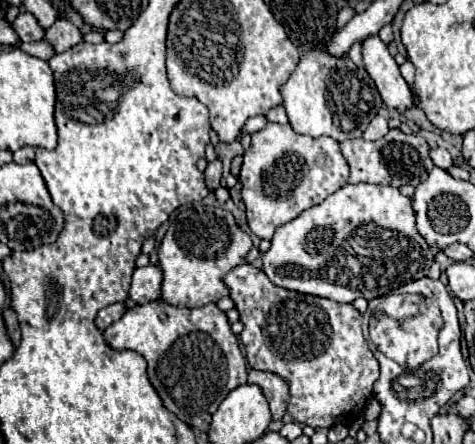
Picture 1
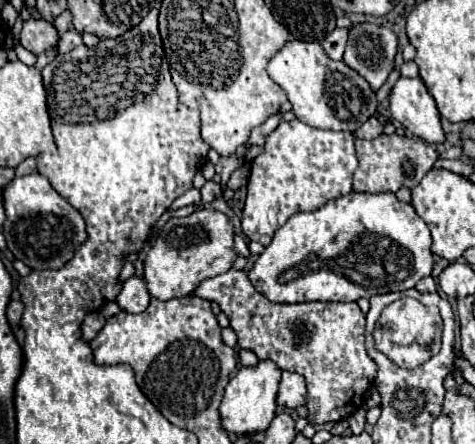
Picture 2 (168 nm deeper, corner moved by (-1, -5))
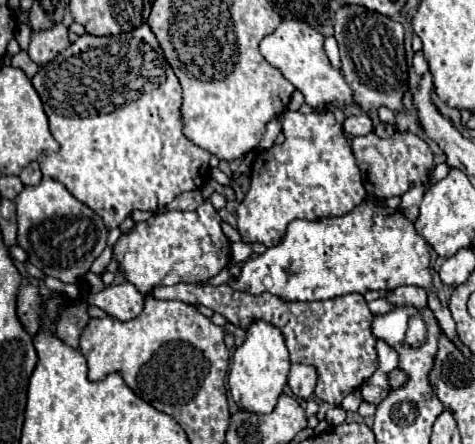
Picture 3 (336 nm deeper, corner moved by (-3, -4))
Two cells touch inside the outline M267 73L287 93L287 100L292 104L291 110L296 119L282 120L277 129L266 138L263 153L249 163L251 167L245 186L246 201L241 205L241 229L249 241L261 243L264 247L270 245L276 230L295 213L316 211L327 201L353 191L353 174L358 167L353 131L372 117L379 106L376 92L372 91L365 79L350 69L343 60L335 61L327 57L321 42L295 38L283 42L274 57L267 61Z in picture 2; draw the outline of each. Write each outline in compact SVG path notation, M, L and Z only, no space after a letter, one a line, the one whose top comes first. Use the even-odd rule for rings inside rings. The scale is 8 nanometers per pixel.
M295 38L283 42L274 57L267 61L267 73L287 93L296 118L312 127L353 132L378 111L376 92L343 60L327 57L321 42Z
M298 118L292 119L292 121L282 120L277 129L266 138L263 153L249 163L251 167L248 183L245 186L247 188L246 201L241 205L241 229L244 236L249 241L255 241L267 247L276 230L295 213L316 211L327 201L351 193L353 191L353 174L358 167L354 140L354 134L351 131L318 129Z

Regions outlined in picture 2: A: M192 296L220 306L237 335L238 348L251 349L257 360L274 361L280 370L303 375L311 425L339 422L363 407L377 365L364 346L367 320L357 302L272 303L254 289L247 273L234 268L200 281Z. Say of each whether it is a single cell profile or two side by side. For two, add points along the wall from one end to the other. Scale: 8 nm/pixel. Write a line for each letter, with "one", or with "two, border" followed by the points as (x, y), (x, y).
A: one

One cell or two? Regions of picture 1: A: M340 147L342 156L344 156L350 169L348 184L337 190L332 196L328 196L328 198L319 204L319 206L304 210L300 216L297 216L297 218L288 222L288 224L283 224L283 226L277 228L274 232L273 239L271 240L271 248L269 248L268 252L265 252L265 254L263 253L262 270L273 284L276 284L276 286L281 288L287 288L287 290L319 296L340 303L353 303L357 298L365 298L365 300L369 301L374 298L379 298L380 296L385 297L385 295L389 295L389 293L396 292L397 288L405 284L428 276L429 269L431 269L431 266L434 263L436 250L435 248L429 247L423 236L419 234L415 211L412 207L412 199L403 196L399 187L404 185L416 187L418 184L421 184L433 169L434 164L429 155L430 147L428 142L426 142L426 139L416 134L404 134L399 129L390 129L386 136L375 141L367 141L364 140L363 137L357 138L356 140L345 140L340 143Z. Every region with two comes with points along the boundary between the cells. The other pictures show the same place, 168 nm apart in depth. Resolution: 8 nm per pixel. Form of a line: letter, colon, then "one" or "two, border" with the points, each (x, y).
A: two, border (348, 184), (372, 182), (392, 185), (398, 189)

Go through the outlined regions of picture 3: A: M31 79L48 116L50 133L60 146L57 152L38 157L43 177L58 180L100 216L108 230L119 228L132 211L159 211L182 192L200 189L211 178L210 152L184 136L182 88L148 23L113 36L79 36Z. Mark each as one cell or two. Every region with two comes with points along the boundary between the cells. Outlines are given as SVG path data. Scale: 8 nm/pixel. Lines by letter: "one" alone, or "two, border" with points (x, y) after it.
A: one

